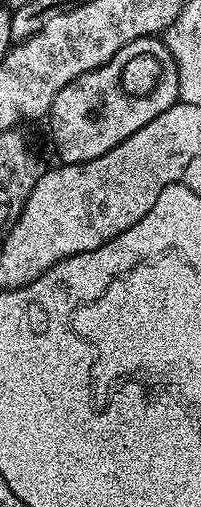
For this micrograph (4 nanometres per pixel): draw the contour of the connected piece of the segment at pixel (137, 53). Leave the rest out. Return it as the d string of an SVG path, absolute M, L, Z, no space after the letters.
M159 37L134 39L121 48L108 63L97 69L86 71L57 93L49 112L51 135L55 138L55 151L59 154L58 162L88 163L121 145L125 137L133 137L141 125L149 125L153 117L165 113L179 99L179 74L175 59L169 53L166 42Z

